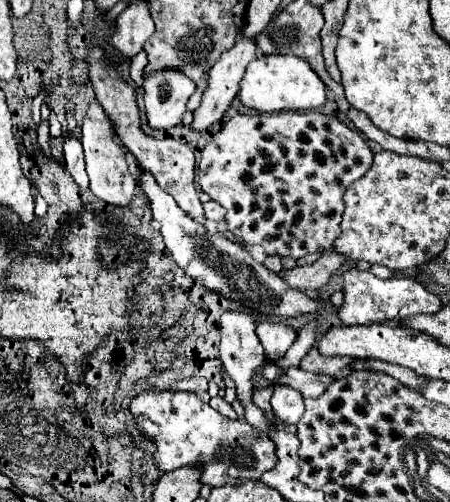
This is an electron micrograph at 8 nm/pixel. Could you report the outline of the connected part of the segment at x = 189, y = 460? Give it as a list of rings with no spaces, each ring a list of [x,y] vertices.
[[[141,392],[131,400],[129,404],[131,414],[137,420],[137,428],[155,440],[155,462],[161,472],[175,470],[185,464],[201,464],[203,466],[203,476],[201,482],[209,486],[223,486],[225,482],[239,482],[239,478],[261,478],[263,472],[271,470],[277,464],[277,450],[273,440],[263,434],[261,430],[255,430],[245,418],[241,420],[231,420],[217,410],[213,410],[209,404],[205,404],[197,394],[189,392]]]

